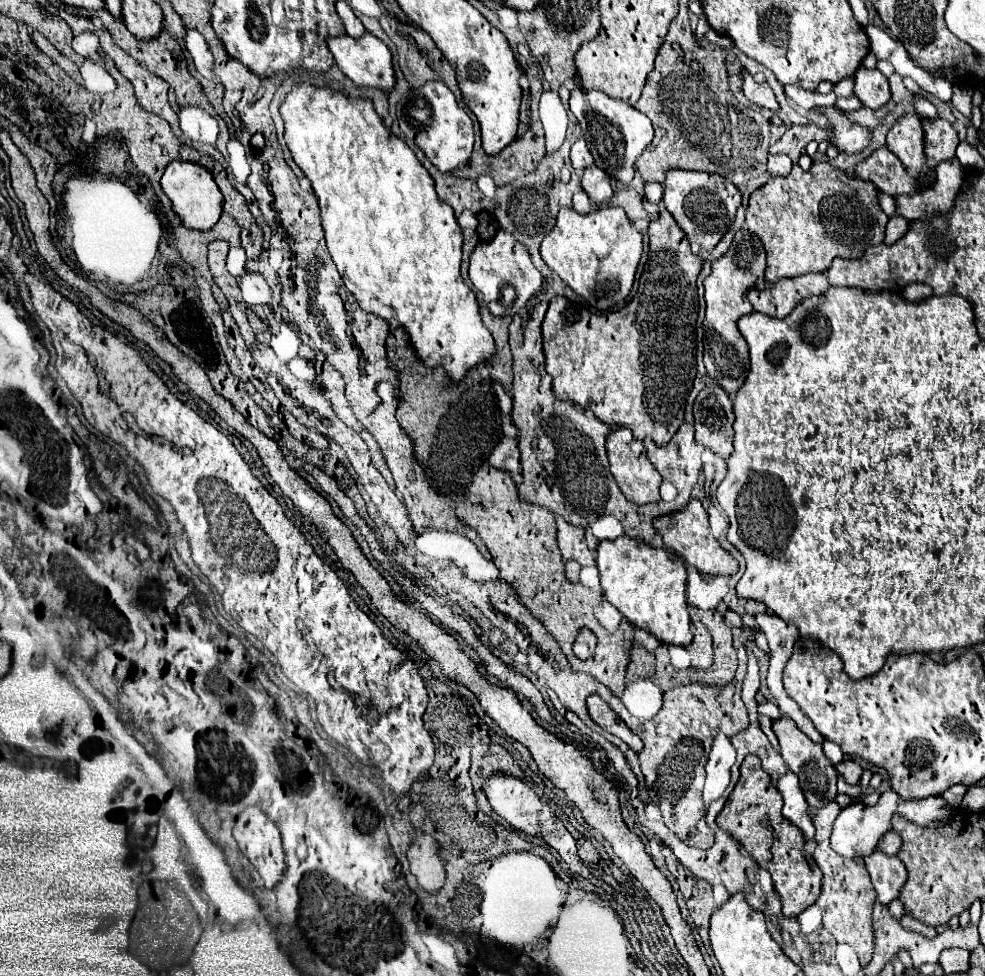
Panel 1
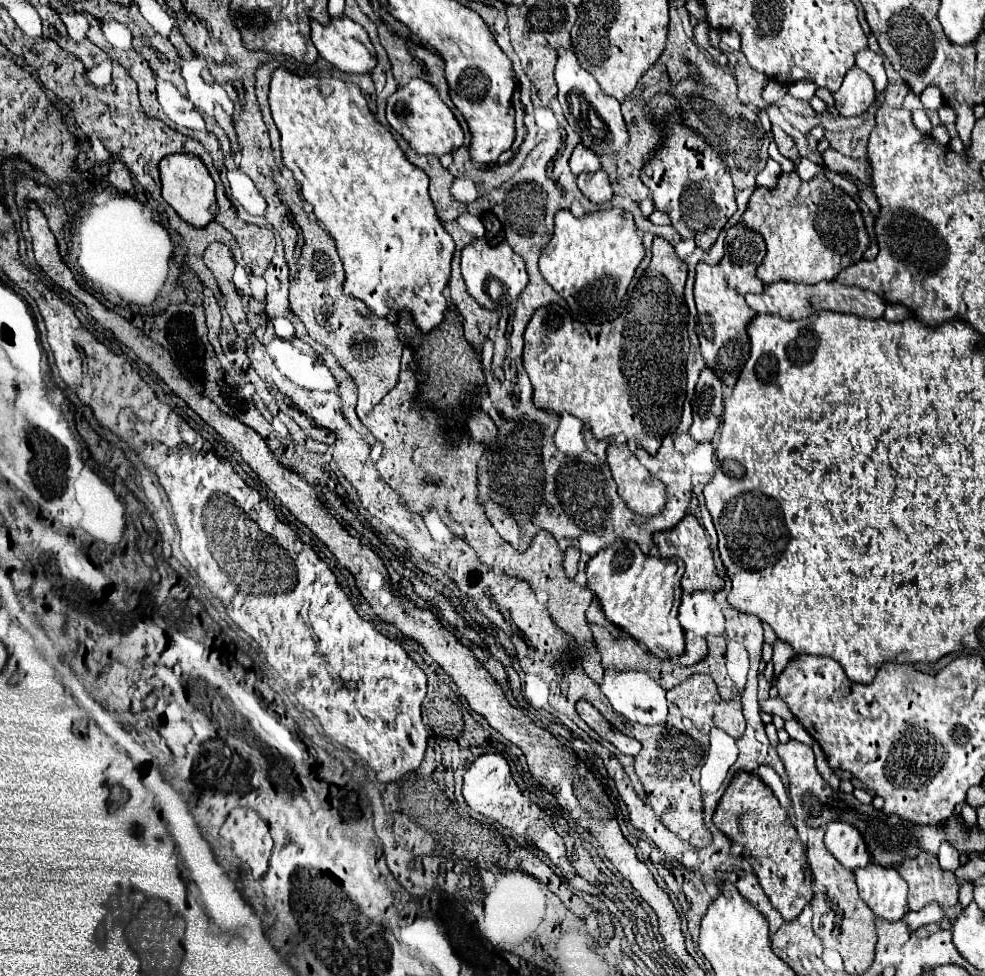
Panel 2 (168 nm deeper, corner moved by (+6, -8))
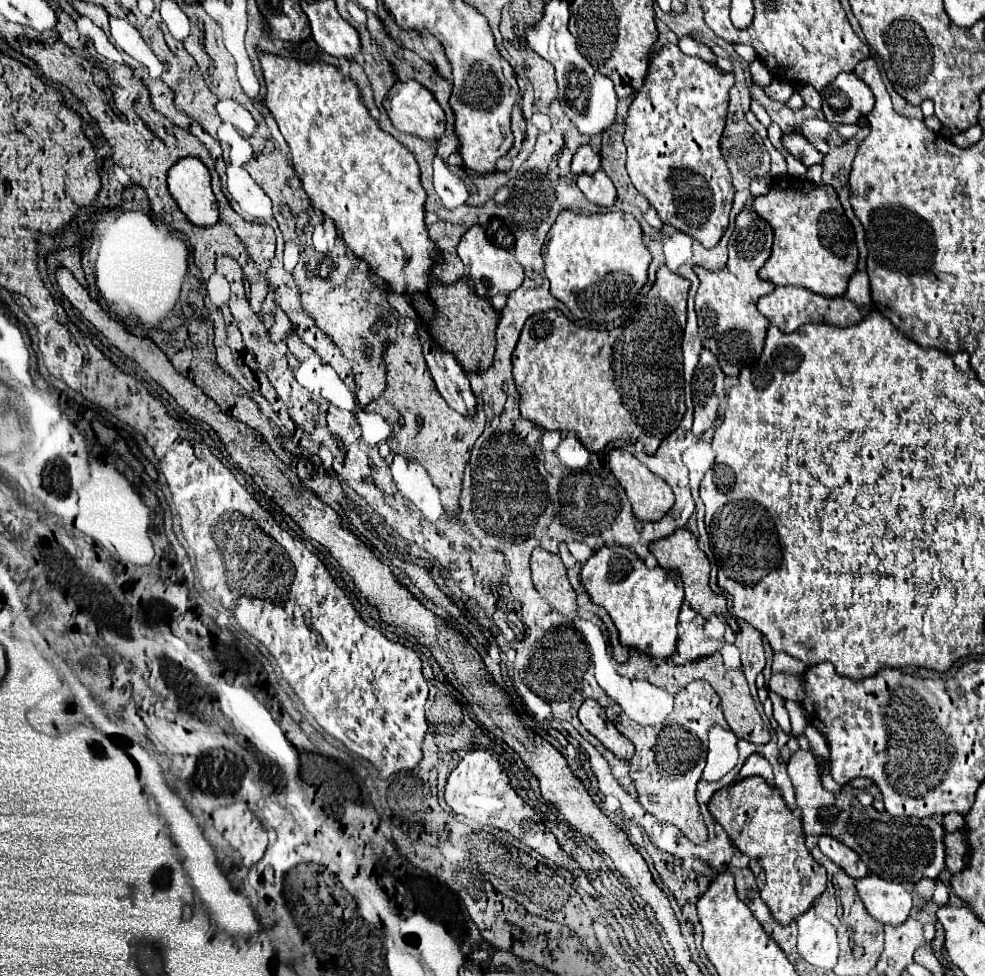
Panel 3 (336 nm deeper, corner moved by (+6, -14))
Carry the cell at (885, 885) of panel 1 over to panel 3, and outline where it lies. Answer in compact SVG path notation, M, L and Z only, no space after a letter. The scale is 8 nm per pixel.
M867 874L855 882L857 892L867 908L867 912L891 926L901 926L911 912L911 892L905 884L879 878L877 874Z

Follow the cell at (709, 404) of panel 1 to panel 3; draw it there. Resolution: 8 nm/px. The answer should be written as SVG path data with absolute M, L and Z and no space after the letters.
M709 350L701 352L701 360L693 374L693 434L703 436L717 420L717 410L721 400L725 398L725 374L717 366L717 360Z

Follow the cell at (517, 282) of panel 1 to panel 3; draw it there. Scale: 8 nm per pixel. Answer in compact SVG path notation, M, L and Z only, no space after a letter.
M471 226L469 228L469 232L461 238L461 242L457 246L457 254L463 260L463 264L467 266L467 278L473 284L479 298L493 298L499 294L509 296L523 282L523 270L521 270L521 264L515 260L513 252L507 248L493 246L487 240L483 226Z

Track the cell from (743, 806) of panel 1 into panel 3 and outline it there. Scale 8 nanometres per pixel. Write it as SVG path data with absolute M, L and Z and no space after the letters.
M751 776L751 778L737 780L731 786L721 788L711 798L709 812L725 828L733 846L751 858L749 868L755 874L757 886L761 890L761 898L769 906L769 910L773 912L775 920L779 924L789 924L797 916L807 912L809 906L813 904L813 900L825 890L827 876L825 876L825 868L809 854L809 850L805 846L803 834L801 834L801 820L795 816L795 812L791 812L785 806L781 794L777 794L777 788L767 786L767 782L761 776Z

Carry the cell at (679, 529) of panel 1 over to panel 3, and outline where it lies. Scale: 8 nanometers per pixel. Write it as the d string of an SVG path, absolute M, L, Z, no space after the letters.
M681 528L677 532L673 532L671 536L653 542L651 544L651 552L655 554L655 558L657 558L661 568L667 568L667 570L675 568L675 570L681 572L683 586L685 586L685 602L689 602L695 612L699 612L703 618L709 618L711 614L727 612L725 596L723 594L715 594L709 588L709 560L705 556L705 552L699 550L697 538L695 538L693 532L689 532L687 528Z

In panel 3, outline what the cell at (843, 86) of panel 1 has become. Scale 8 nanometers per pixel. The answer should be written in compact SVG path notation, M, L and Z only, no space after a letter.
M799 86L797 92L799 92L799 96L805 100L807 106L811 106L811 108L815 108L815 110L821 108L821 104L823 104L821 94L819 94L813 86Z

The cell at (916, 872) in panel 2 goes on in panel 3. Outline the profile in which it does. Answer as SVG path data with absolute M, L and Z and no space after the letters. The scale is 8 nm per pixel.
M923 878L921 882L913 882L913 894L915 894L923 904L931 902L933 892L935 892L935 880Z

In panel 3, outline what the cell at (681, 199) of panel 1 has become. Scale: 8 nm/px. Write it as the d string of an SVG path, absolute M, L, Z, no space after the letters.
M667 44L659 54L651 56L645 82L625 118L627 172L633 186L657 210L663 224L675 226L683 234L701 242L705 248L713 248L727 230L735 196L729 168L719 150L719 138L727 116L729 88L733 82L733 74L721 74L715 64L709 64L697 56L687 56L675 44Z

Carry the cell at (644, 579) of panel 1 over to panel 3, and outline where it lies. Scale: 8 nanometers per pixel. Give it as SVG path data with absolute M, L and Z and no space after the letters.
M603 546L593 552L581 570L581 582L593 604L607 610L619 630L619 642L647 652L653 658L671 658L677 648L677 616L683 604L683 582L671 570L647 568L645 562L623 546Z

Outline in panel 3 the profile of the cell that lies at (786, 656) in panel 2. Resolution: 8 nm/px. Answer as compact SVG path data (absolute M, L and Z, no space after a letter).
M779 672L779 674L771 676L769 690L783 696L783 698L797 700L797 702L801 702L801 698L803 698L801 676L793 676L793 674L785 674L785 672Z

